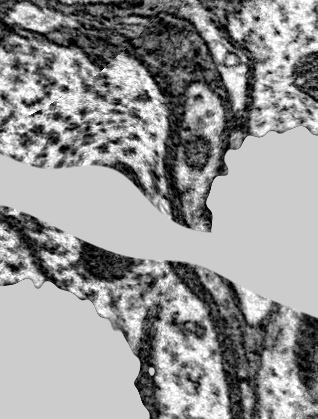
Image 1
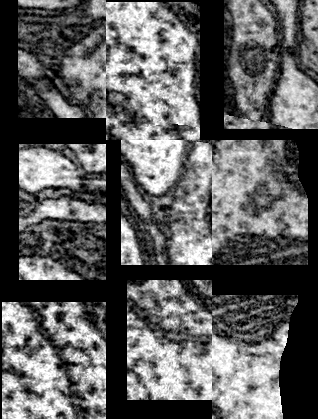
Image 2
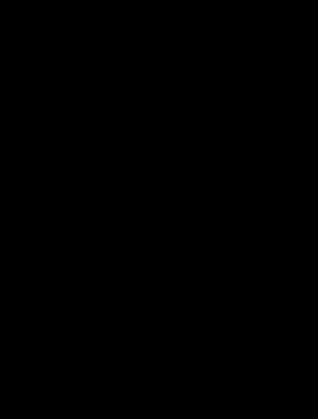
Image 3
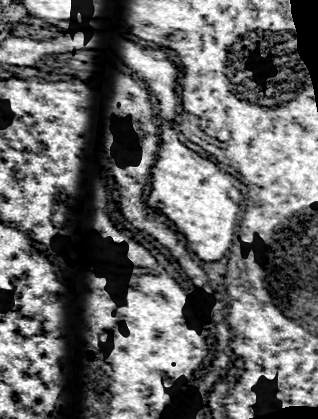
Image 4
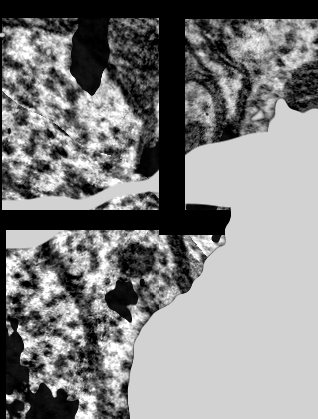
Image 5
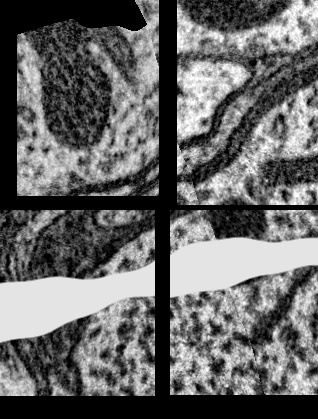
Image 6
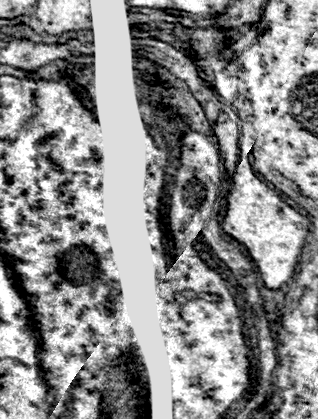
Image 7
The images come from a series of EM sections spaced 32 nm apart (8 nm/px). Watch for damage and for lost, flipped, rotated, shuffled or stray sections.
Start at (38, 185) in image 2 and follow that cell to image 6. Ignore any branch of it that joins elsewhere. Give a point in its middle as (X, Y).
(13, 389)

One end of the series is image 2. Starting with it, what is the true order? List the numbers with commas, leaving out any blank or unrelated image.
2, 4, 5, 7, 1, 6

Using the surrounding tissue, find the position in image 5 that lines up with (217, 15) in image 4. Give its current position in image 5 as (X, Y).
(286, 43)

